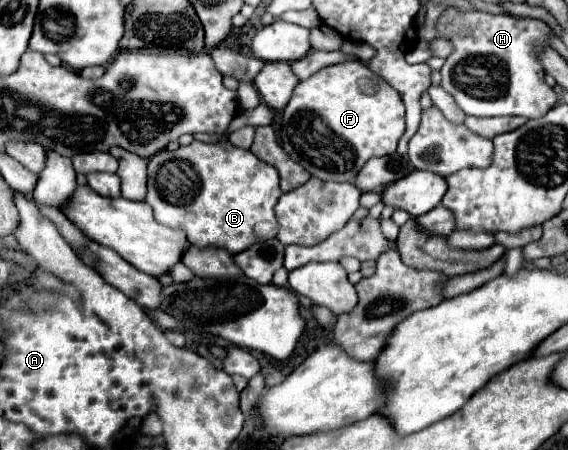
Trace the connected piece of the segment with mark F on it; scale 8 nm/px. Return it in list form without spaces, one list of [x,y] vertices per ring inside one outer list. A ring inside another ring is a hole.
[[[343,62],[321,68],[315,76],[301,80],[289,104],[283,108],[281,146],[307,172],[321,180],[353,182],[363,164],[373,156],[395,154],[397,142],[405,132],[405,106],[395,88],[371,72],[363,62]]]

